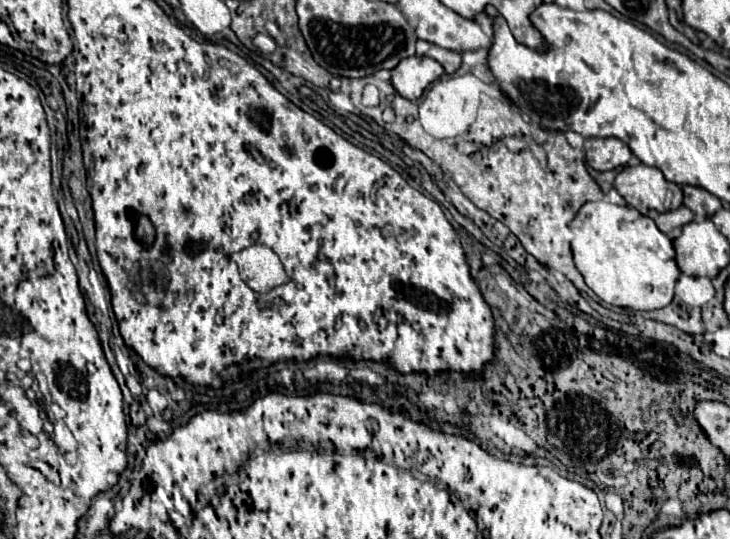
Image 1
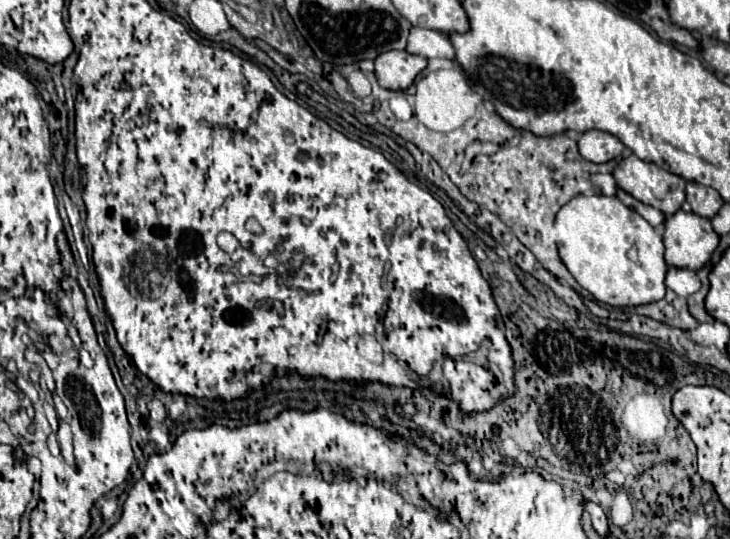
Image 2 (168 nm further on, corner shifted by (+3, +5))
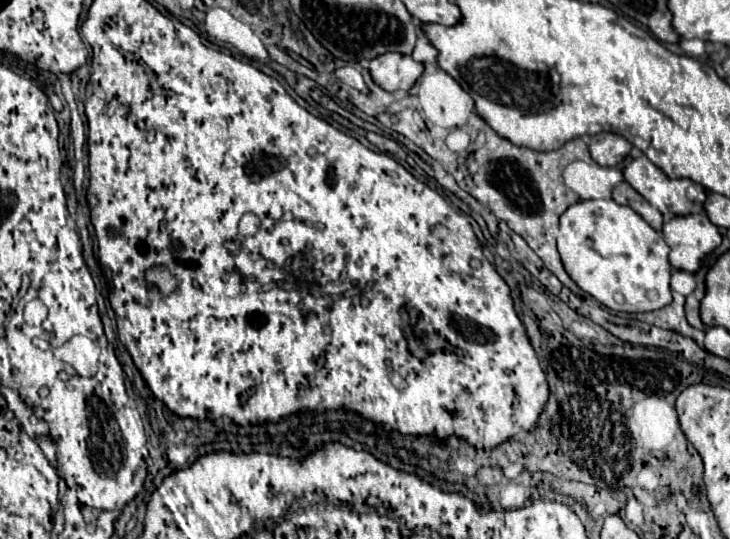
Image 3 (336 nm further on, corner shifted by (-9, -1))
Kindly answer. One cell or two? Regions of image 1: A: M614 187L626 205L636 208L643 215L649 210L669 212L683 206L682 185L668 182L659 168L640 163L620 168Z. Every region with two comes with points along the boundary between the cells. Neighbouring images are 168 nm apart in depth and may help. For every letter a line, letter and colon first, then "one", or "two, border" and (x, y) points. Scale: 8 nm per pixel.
A: one

